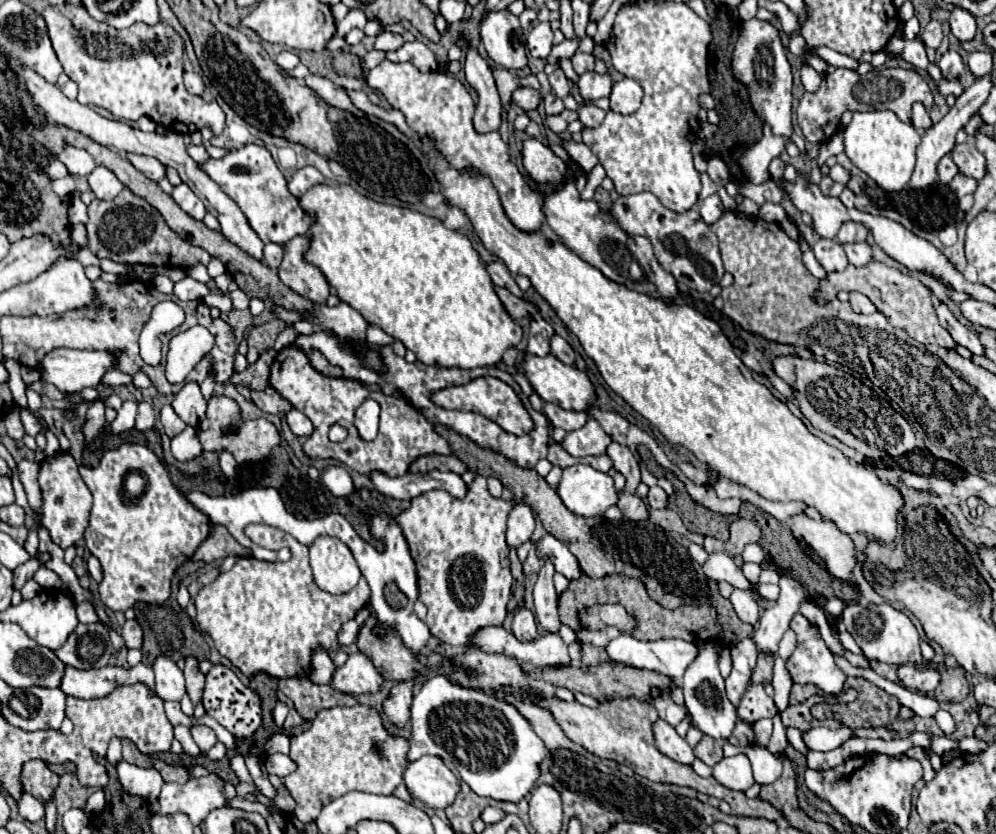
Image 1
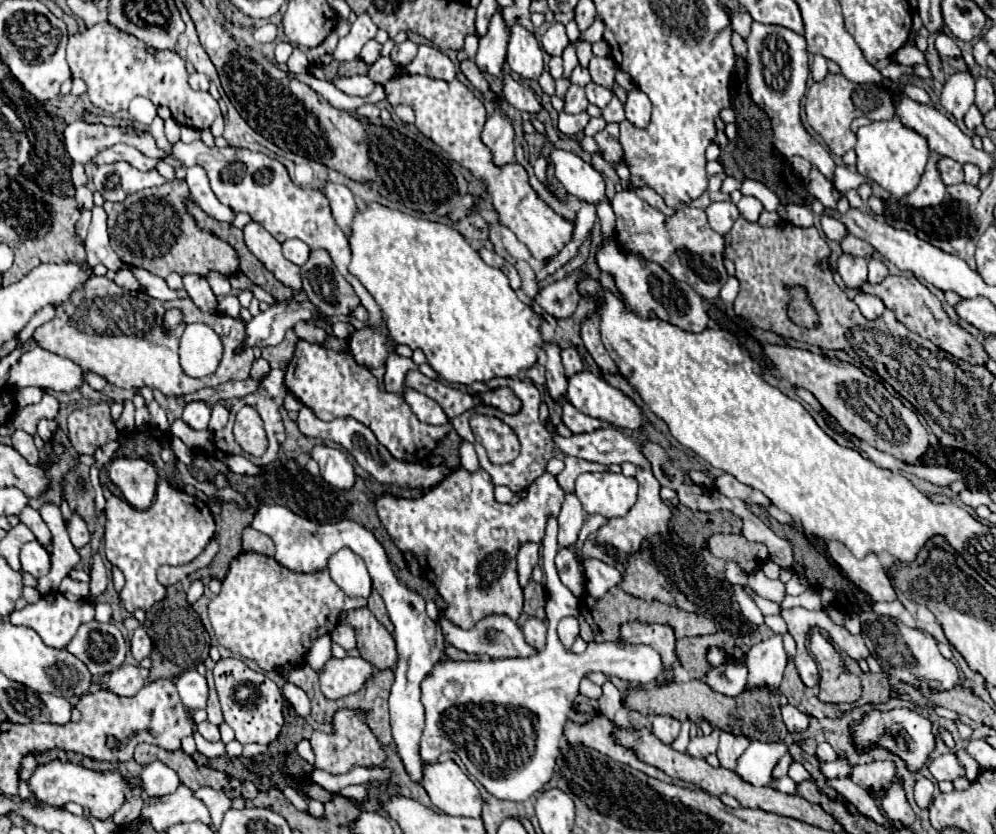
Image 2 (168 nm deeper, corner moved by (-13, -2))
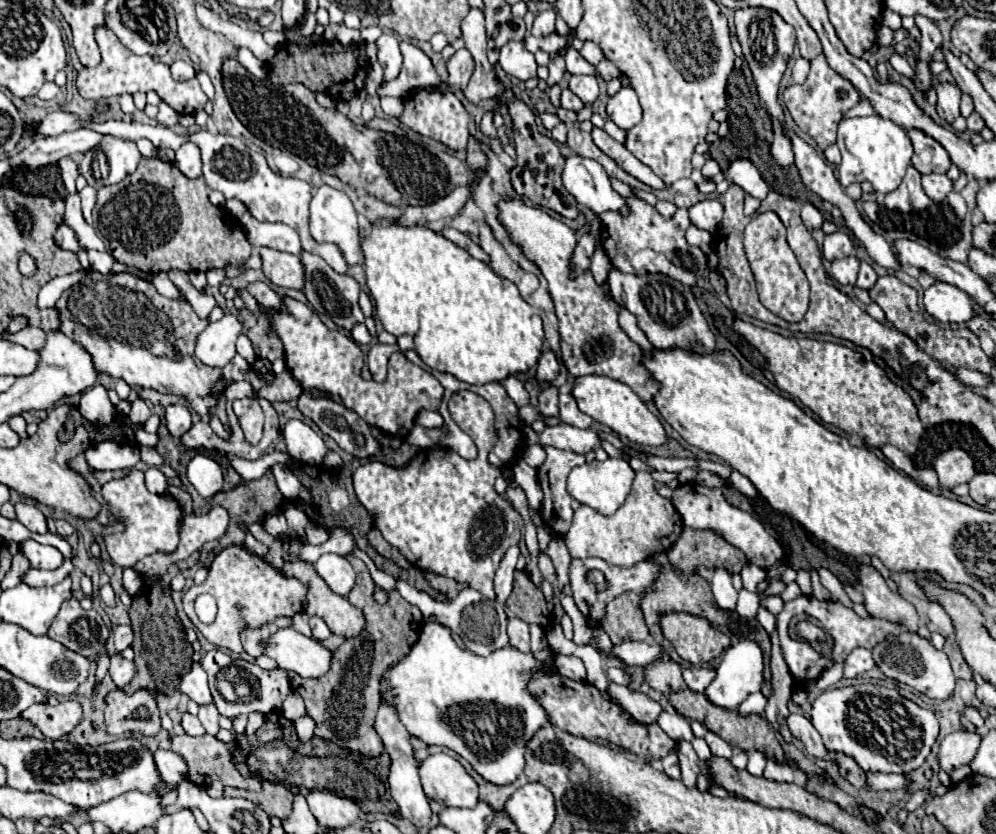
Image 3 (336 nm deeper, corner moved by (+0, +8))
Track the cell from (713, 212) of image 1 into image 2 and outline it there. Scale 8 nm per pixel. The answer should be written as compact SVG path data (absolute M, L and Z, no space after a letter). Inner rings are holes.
M713 202L705 212L709 226L721 236L725 236L731 230L733 222L739 218L739 210L733 202Z

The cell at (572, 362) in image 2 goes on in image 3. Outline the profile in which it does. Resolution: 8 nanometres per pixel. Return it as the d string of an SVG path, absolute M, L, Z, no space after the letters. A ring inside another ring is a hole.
M546 350L542 354L542 358L538 360L538 370L536 370L536 378L542 380L542 382L552 382L556 376L558 376L558 370L560 370L560 364L558 364L558 358L552 350Z

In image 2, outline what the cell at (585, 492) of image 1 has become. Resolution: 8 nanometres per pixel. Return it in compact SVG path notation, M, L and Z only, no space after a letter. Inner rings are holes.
M613 472L581 474L575 480L575 494L587 514L625 516L637 502L637 480Z

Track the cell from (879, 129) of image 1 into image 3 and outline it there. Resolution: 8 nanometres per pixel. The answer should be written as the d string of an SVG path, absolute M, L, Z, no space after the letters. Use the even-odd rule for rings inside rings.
M878 114L866 118L844 118L838 126L838 148L842 152L842 162L838 170L838 180L846 188L852 182L868 180L876 192L892 192L904 178L906 168L912 158L912 142L904 128L892 120L884 120Z

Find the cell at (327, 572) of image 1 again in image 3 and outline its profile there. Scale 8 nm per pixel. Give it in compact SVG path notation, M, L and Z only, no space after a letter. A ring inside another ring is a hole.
M322 554L314 564L316 572L326 580L326 584L340 596L346 596L354 588L356 572L352 564L338 554Z

